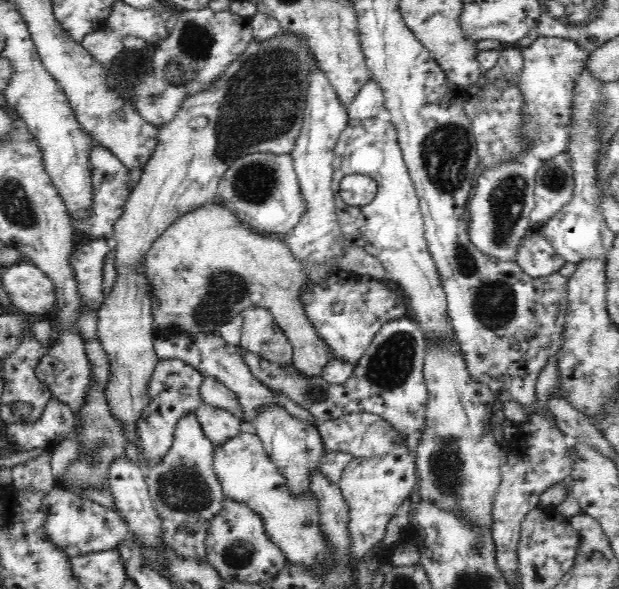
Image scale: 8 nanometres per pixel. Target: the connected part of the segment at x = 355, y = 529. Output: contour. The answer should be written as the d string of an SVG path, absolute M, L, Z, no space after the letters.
M406 444L394 450L392 454L350 459L338 486L345 502L348 503L348 531L352 538L352 547L350 547L352 563L356 564L381 545L390 519L398 511L404 499L410 496L416 484L415 458L410 449L406 448Z

